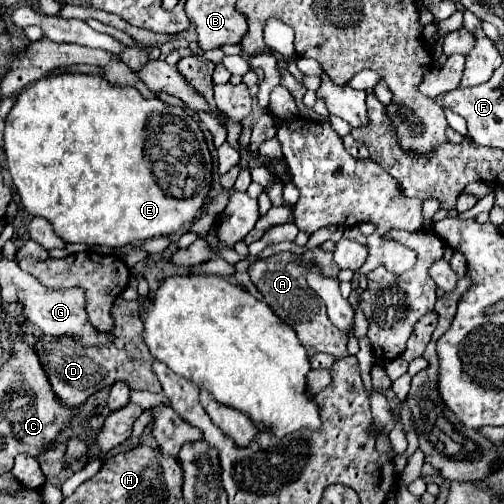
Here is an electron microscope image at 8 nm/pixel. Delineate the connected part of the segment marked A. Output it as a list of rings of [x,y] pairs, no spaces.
[[[277,253],[267,259],[261,259],[249,267],[249,277],[253,285],[259,289],[263,295],[263,301],[285,321],[289,323],[295,331],[303,347],[313,347],[323,353],[331,353],[337,359],[347,357],[347,341],[345,335],[333,327],[325,313],[325,305],[321,305],[321,297],[309,289],[309,283],[305,281],[305,269],[293,261],[297,253]]]

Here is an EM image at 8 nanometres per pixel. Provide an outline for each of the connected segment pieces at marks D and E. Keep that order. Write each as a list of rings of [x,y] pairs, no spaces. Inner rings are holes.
[[[141,299],[125,301],[121,307],[113,307],[115,317],[115,329],[111,333],[119,335],[115,343],[97,349],[97,347],[83,347],[75,339],[69,337],[39,337],[35,343],[39,361],[49,377],[49,383],[53,387],[55,397],[65,403],[67,407],[75,407],[83,403],[89,395],[97,393],[99,389],[113,385],[115,381],[125,381],[131,389],[147,389],[151,393],[159,393],[161,385],[157,381],[157,375],[153,373],[151,365],[155,357],[149,353],[145,341],[143,341],[143,321],[141,321]]]
[[[61,73],[61,75],[49,75],[39,79],[31,89],[25,89],[17,103],[13,105],[11,113],[7,115],[5,121],[5,155],[7,155],[7,165],[13,177],[13,185],[21,197],[23,207],[37,217],[47,219],[53,225],[53,231],[65,241],[65,243],[99,243],[107,245],[113,249],[127,247],[137,241],[147,241],[153,237],[169,237],[177,233],[181,227],[189,225],[195,221],[199,211],[207,205],[209,193],[211,193],[211,171],[213,171],[213,159],[205,141],[203,131],[191,119],[189,113],[179,115],[173,107],[169,107],[165,101],[159,97],[153,99],[143,99],[141,93],[133,87],[115,87],[109,85],[101,75],[81,75],[81,73]]]

